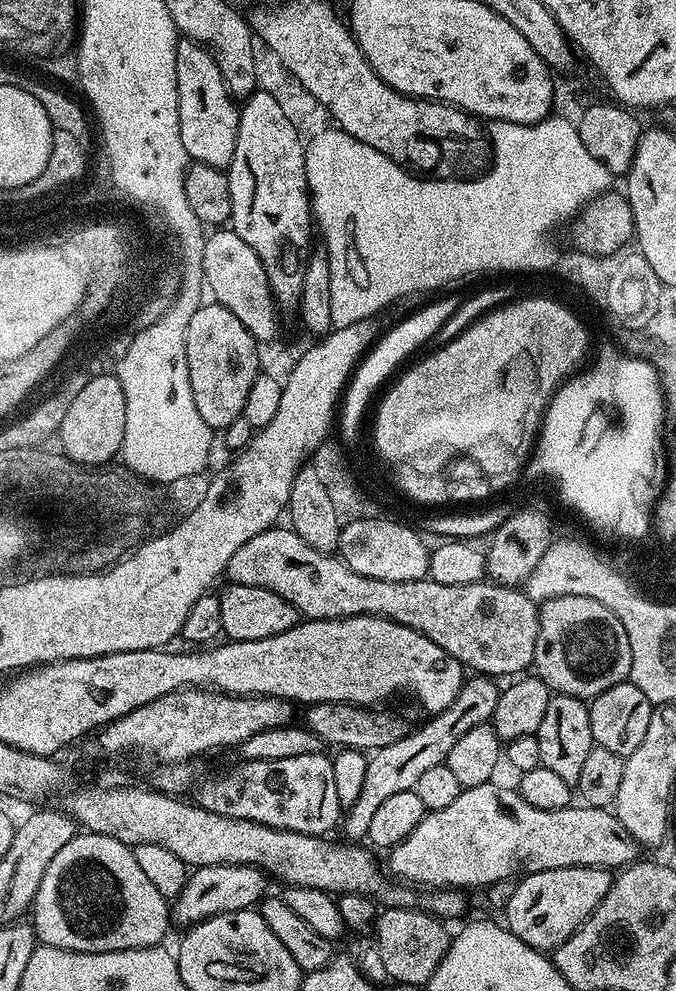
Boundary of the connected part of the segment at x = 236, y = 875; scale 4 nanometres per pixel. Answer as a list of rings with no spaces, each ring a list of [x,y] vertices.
[[[215,864],[192,868],[188,873],[186,886],[171,901],[171,923],[191,926],[218,914],[249,911],[253,906],[259,905],[265,895],[264,880],[266,881],[266,873],[263,870],[243,864]]]

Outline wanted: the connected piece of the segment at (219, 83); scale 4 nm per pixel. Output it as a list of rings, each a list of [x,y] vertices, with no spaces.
[[[187,38],[176,42],[176,127],[182,134],[182,146],[189,161],[227,169],[238,142],[240,108],[224,81],[218,62],[203,44]]]

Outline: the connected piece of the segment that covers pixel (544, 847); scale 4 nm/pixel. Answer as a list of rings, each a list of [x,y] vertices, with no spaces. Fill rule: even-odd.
[[[496,782],[464,788],[451,806],[425,811],[422,822],[387,853],[386,868],[397,881],[417,889],[484,890],[494,882],[523,878],[530,872],[555,868],[619,870],[637,859],[636,839],[615,811],[576,807],[538,810],[523,800],[515,787],[499,788]]]

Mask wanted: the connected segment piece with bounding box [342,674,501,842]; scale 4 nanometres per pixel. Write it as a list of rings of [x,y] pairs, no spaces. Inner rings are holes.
[[[472,674],[458,690],[458,698],[446,706],[446,710],[429,715],[421,728],[413,727],[408,736],[400,741],[390,742],[390,746],[377,748],[368,756],[366,778],[362,782],[362,794],[354,806],[346,809],[342,816],[343,839],[348,842],[360,842],[367,837],[370,822],[378,806],[386,802],[393,794],[413,791],[418,778],[425,770],[445,763],[448,756],[459,749],[462,741],[468,737],[474,726],[491,721],[498,704],[501,689],[496,688],[497,681],[491,676]]]

